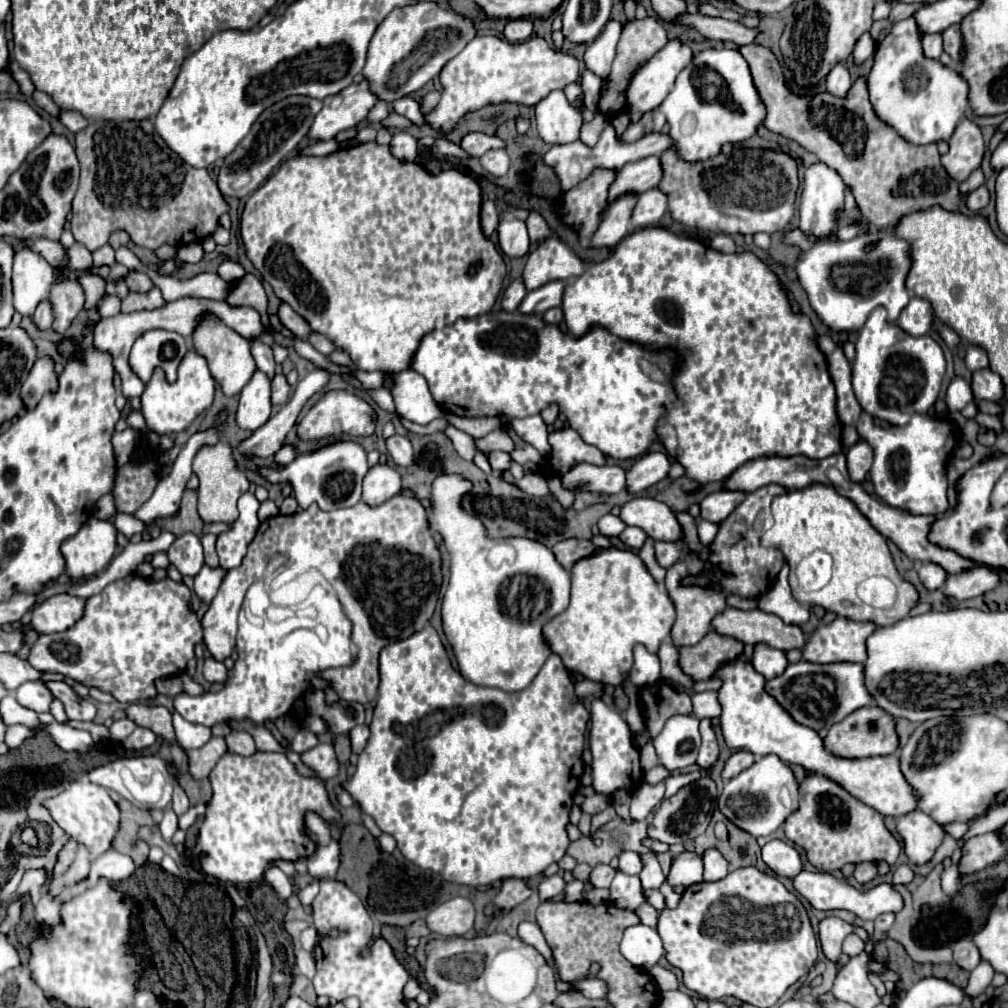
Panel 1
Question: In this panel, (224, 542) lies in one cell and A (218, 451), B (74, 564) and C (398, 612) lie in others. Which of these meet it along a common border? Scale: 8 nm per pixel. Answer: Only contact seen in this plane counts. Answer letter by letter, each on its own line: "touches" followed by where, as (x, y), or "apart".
A: touches (237, 503)
B: apart
C: touches (246, 550)

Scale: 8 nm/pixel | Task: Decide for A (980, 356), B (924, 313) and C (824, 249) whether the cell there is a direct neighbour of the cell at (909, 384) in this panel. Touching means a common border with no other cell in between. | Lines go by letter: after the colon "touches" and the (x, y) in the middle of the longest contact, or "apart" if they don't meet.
A: apart
B: touches (908, 332)
C: touches (870, 314)

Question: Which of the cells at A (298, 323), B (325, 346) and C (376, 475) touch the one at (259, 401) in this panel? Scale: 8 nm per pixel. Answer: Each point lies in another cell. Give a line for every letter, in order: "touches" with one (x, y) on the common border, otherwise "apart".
A: apart
B: apart
C: apart

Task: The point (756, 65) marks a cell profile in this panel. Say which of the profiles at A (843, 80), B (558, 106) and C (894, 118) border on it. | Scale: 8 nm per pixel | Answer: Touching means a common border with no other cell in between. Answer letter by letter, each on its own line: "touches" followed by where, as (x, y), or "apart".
A: touches (840, 96)
B: apart
C: touches (891, 125)

